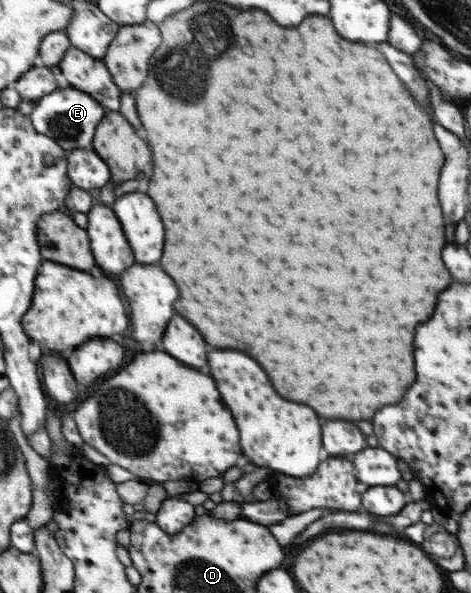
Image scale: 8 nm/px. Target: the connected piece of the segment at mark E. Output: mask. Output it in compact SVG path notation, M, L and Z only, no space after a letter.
M73 86L57 89L45 98L39 99L31 116L39 132L46 133L59 141L67 151L77 149L95 150L95 140L99 125L106 118L108 110L91 93Z

